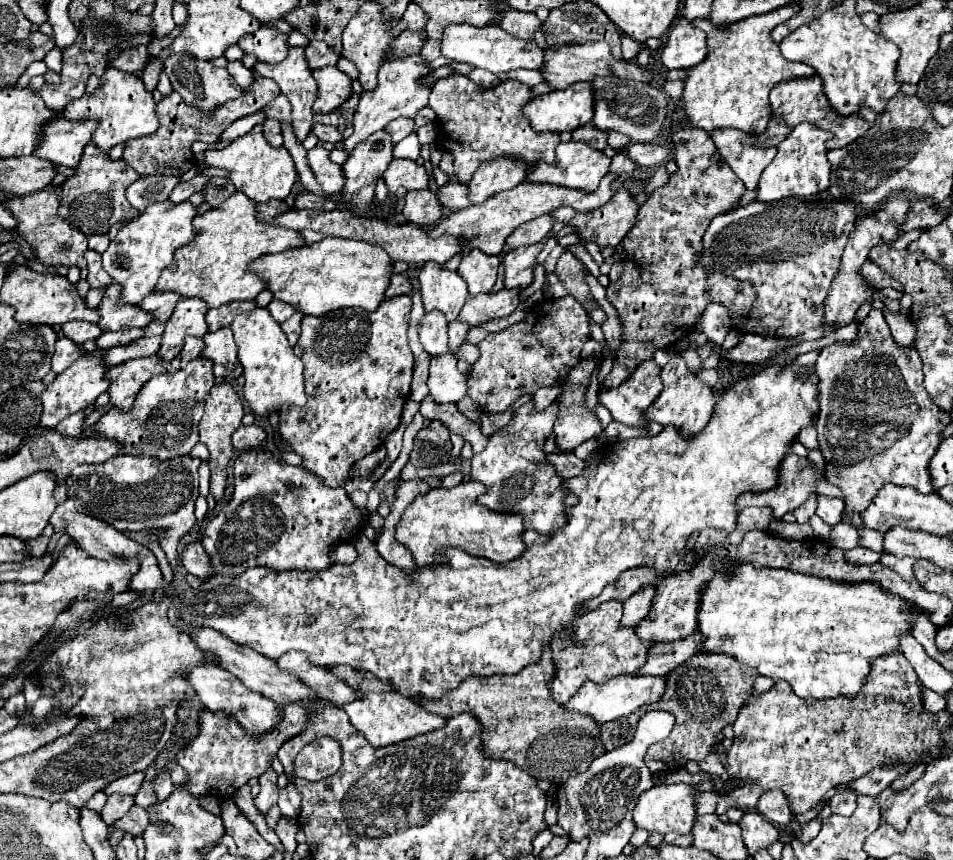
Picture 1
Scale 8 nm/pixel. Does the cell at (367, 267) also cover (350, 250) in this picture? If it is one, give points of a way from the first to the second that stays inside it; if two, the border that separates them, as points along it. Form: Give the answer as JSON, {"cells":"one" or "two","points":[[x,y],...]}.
{"cells":"one","points":[[360,271],[361,250]]}

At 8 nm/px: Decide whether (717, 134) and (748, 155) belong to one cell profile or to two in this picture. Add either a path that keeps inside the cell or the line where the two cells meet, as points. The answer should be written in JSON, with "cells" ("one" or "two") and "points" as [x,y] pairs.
{"cells":"one","points":[[744,140]]}

